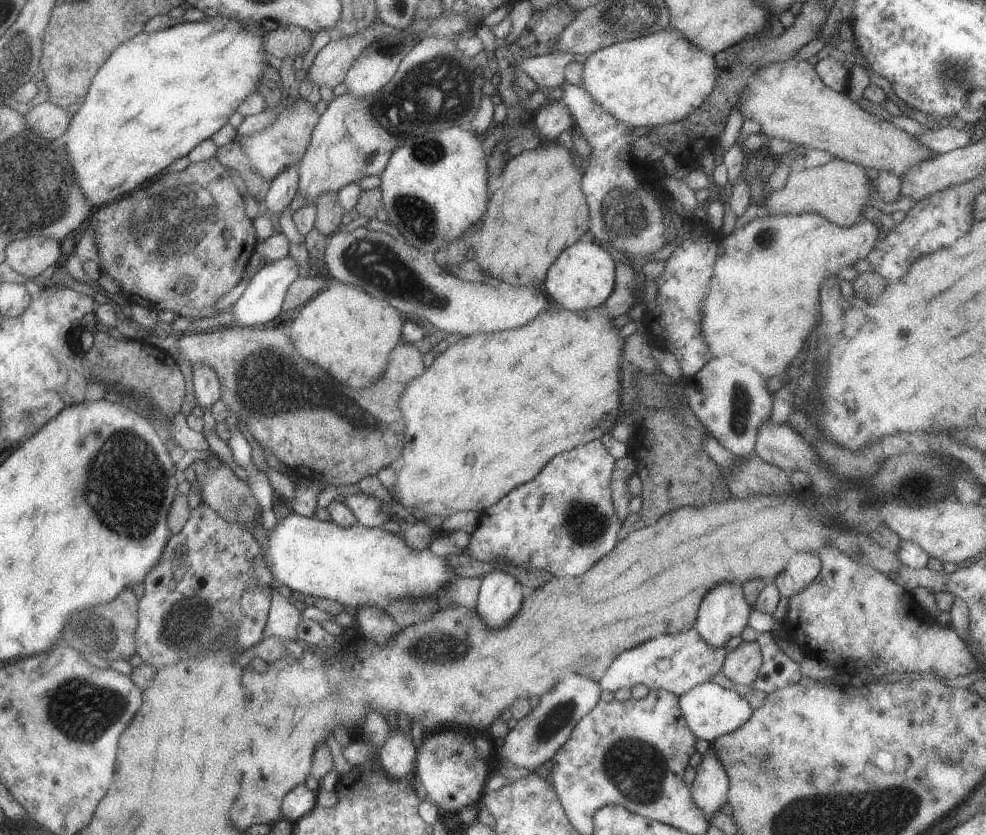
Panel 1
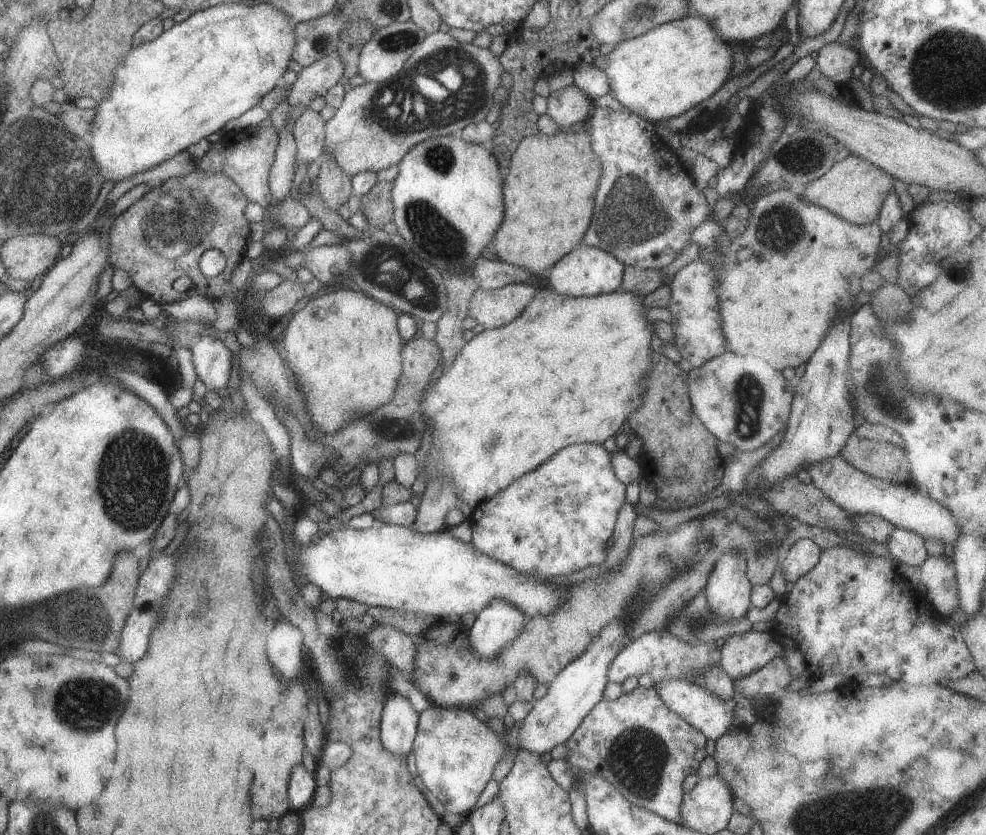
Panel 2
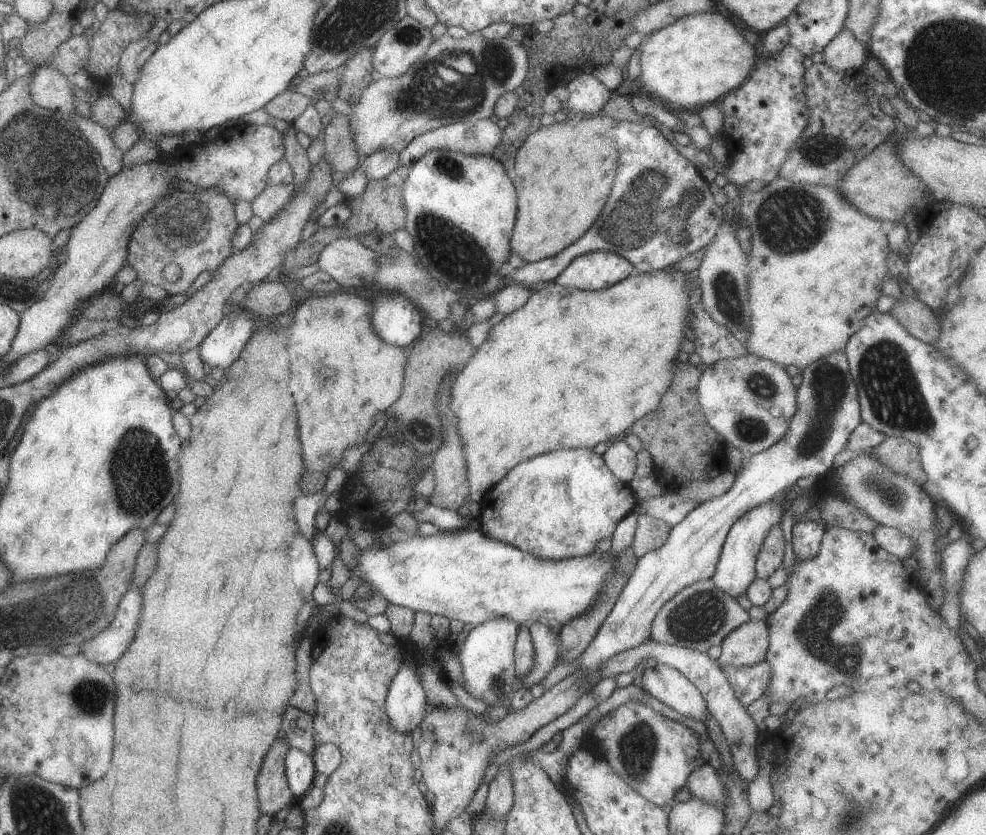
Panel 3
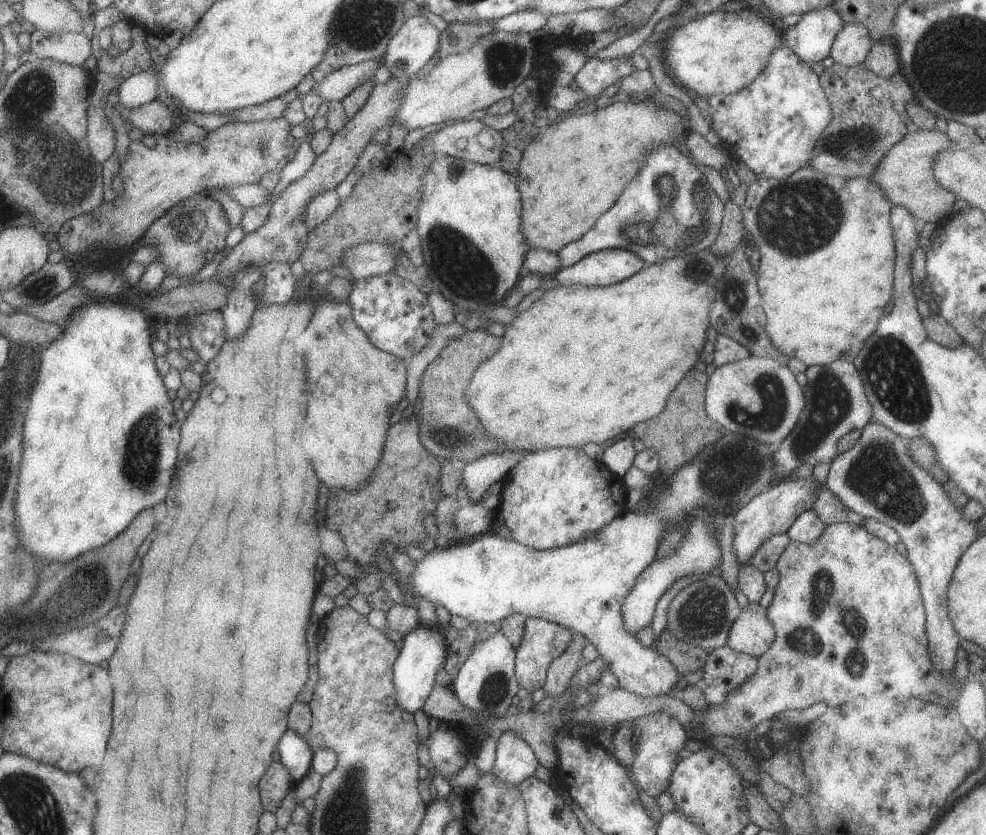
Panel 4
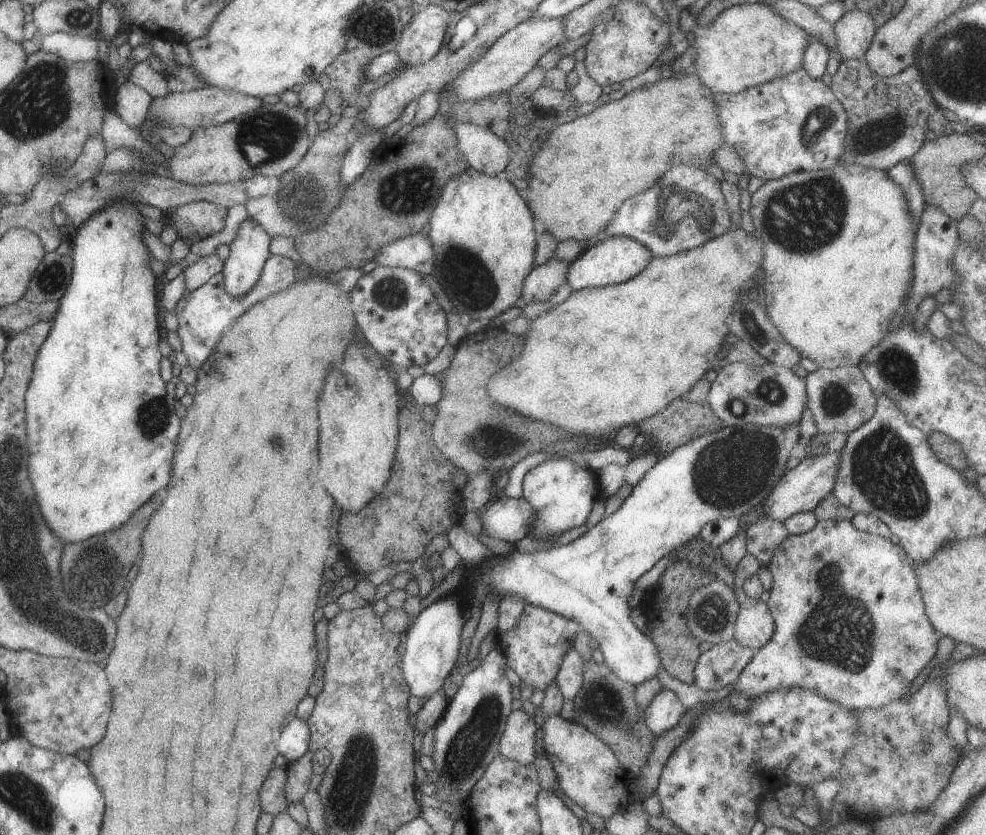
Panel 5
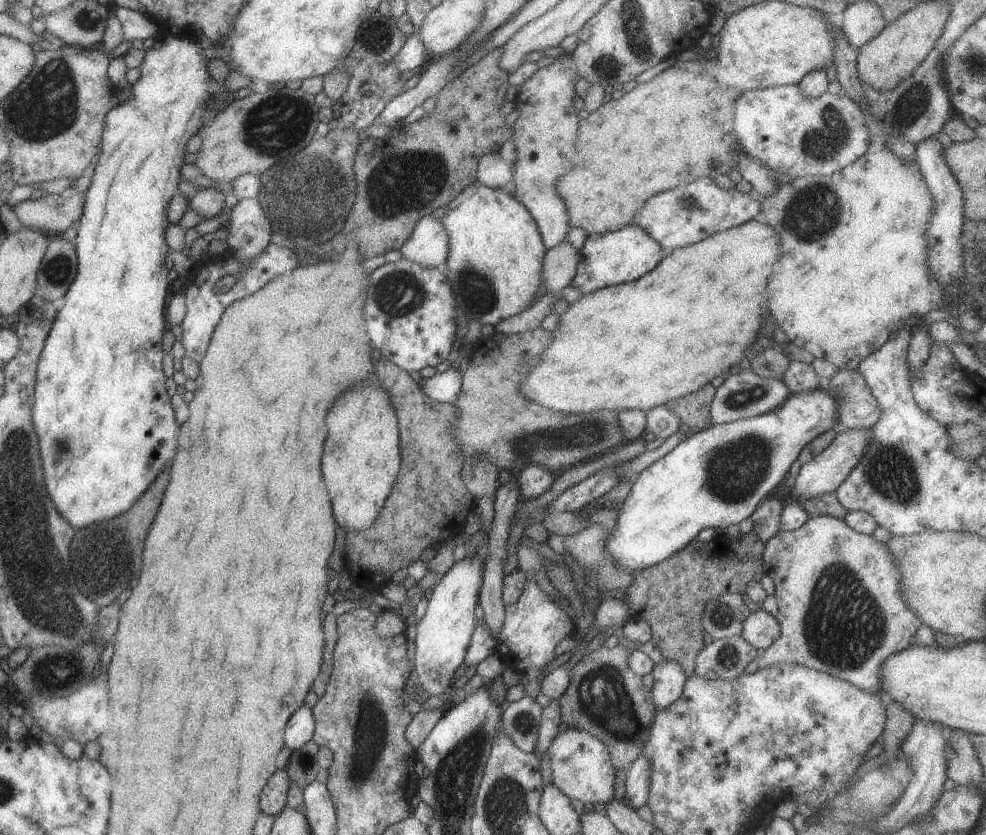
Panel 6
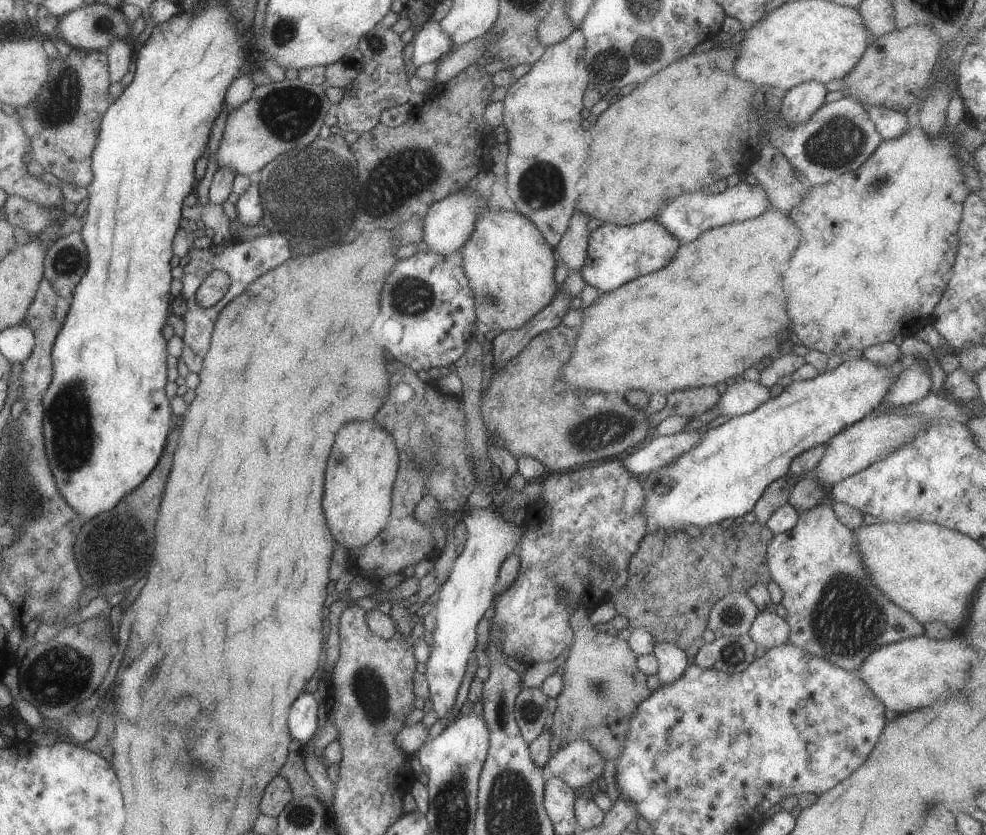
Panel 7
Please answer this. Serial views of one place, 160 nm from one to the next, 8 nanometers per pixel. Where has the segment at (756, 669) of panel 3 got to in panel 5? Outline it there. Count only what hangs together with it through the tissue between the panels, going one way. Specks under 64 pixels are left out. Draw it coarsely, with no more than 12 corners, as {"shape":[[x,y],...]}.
{"shape":[[734,640],[711,645],[692,668],[701,690],[734,684],[754,651]]}

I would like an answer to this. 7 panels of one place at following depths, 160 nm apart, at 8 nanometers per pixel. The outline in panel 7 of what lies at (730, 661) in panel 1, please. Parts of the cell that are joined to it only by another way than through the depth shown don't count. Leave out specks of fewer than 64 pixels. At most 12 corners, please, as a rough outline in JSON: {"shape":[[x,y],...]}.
{"shape":[[768,609],[757,613],[747,636],[766,651],[786,643],[789,626]]}

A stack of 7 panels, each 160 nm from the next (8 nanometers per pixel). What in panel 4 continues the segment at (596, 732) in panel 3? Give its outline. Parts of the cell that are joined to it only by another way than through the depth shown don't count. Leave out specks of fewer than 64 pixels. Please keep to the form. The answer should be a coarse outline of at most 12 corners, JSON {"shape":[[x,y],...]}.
{"shape":[[655,711],[634,721],[631,779],[655,798],[666,791],[681,723]]}

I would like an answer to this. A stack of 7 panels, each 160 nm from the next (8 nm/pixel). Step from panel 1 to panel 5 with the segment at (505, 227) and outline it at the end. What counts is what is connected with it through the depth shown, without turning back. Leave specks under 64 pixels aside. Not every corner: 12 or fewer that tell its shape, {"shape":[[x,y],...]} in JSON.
{"shape":[[686,70],[549,131],[536,228],[591,241],[630,196],[721,148]]}

